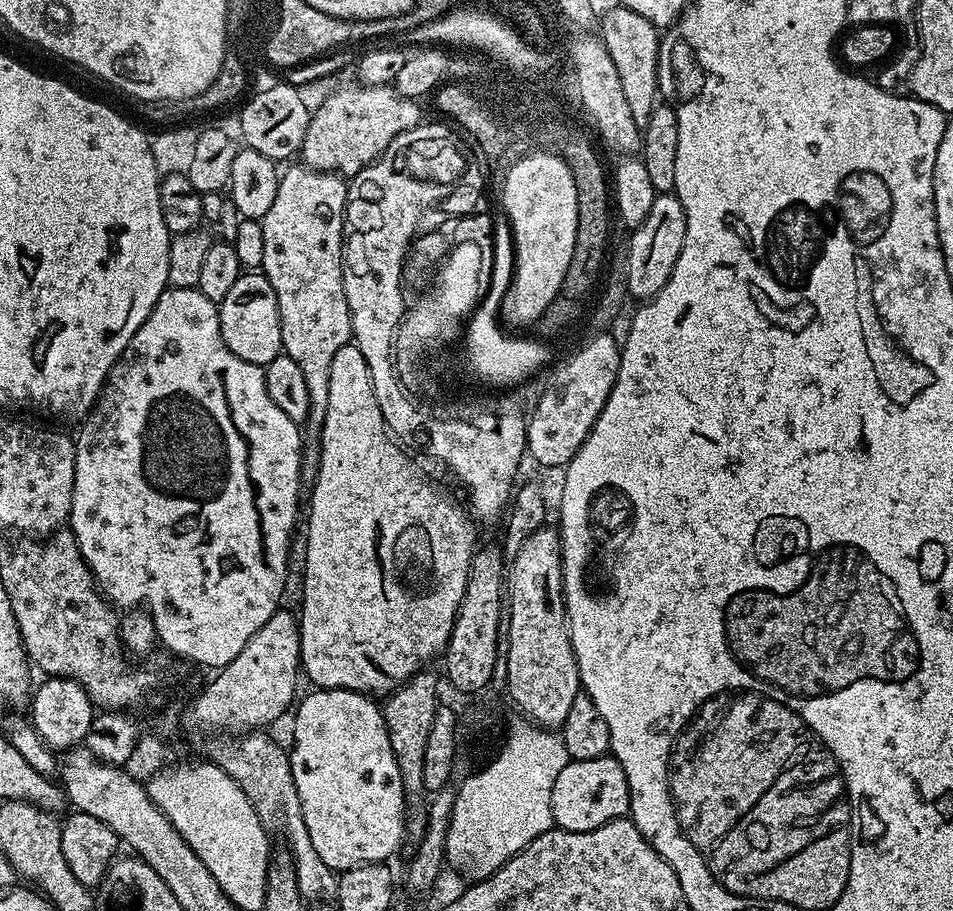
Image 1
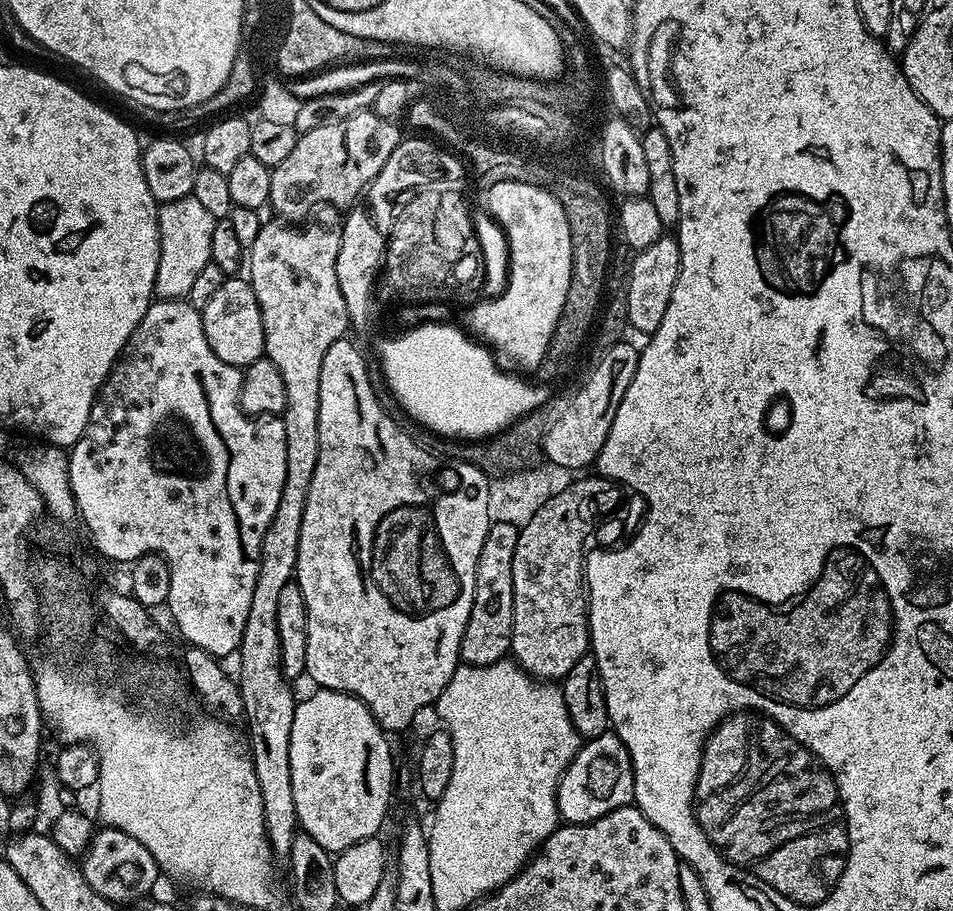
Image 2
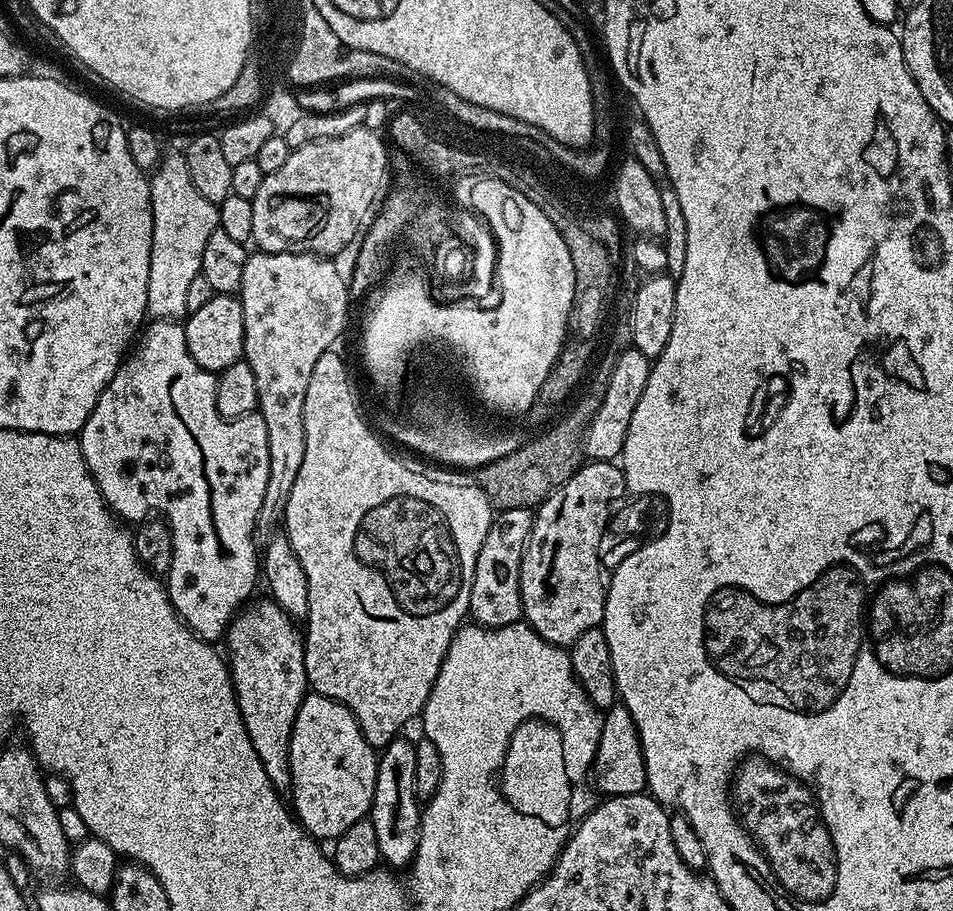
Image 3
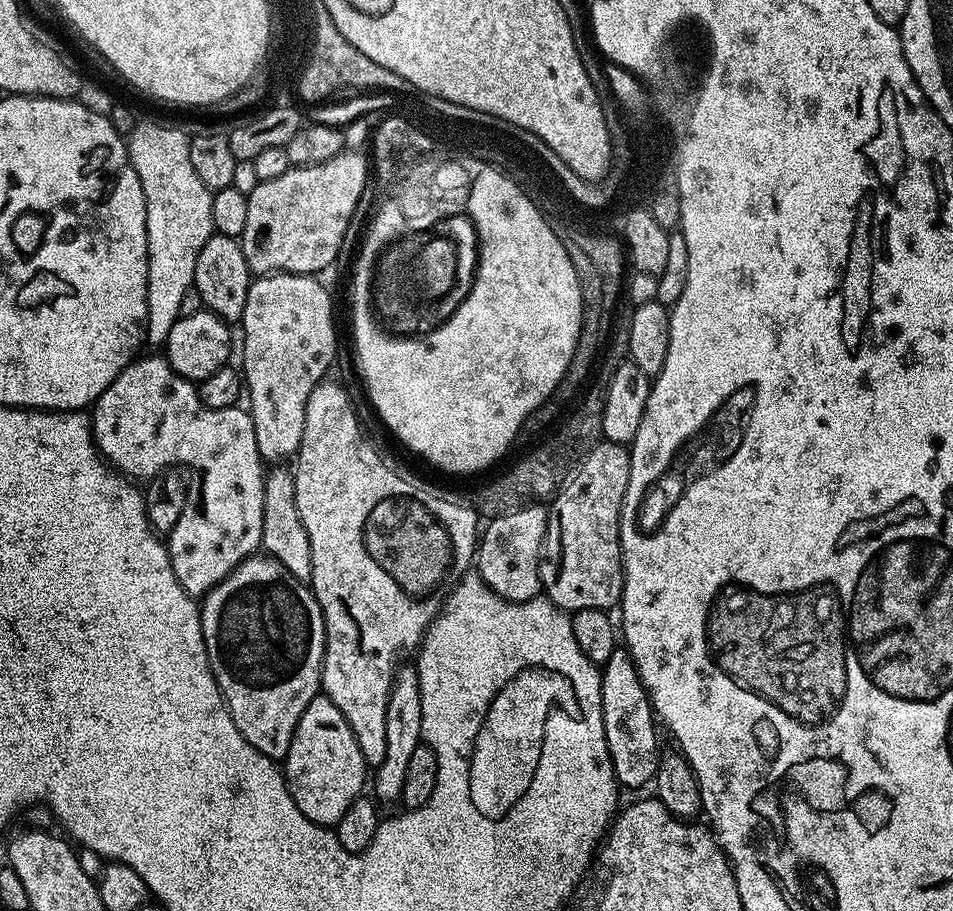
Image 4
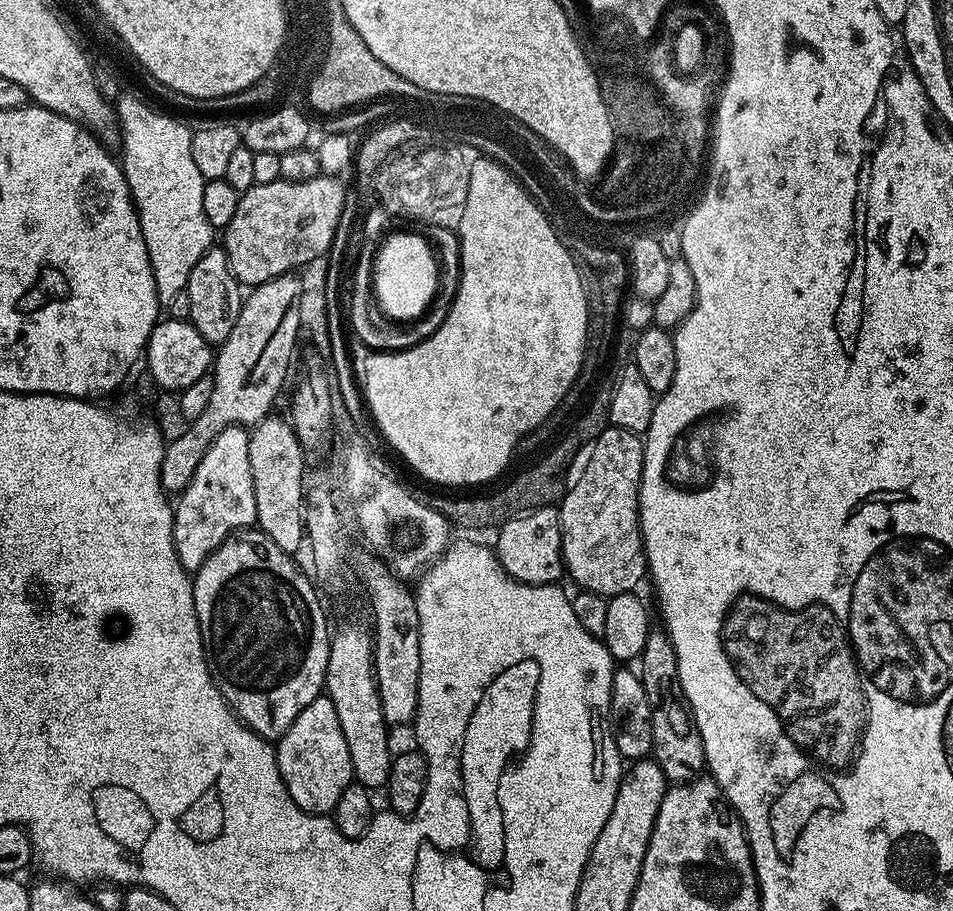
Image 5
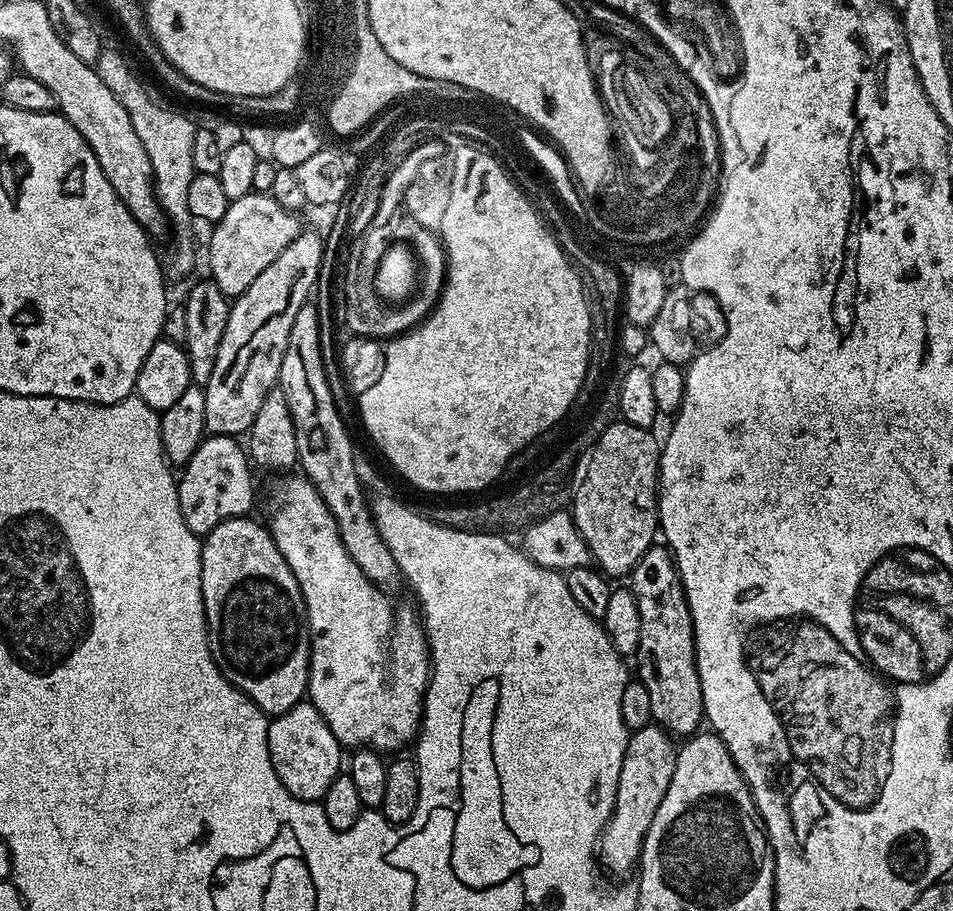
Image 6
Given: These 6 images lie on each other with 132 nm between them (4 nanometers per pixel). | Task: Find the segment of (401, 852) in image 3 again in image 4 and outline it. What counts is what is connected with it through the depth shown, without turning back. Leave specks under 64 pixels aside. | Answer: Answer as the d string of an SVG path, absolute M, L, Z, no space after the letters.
M408 666L397 667L396 676L392 679L392 689L390 690L390 698L386 706L386 758L382 758L380 764L375 765L376 772L376 796L377 801L380 800L400 800L402 794L402 781L406 778L406 769L410 762L414 750L422 743L422 694L420 693L420 683L418 682L418 674L415 667Z

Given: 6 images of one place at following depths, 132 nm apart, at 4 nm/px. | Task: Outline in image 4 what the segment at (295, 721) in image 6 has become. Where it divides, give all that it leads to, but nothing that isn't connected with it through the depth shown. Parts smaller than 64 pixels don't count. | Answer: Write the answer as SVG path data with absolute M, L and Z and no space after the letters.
M316 695L310 706L302 710L302 718L298 718L298 726L292 735L290 750L282 761L282 771L288 792L294 798L298 810L302 810L302 814L315 824L334 826L342 818L342 814L350 810L352 803L361 799L363 792L360 791L364 788L364 771L366 771L362 750L358 750L358 742L346 718L342 718L342 710L338 710L338 706L334 706L334 702L330 702L328 696Z

